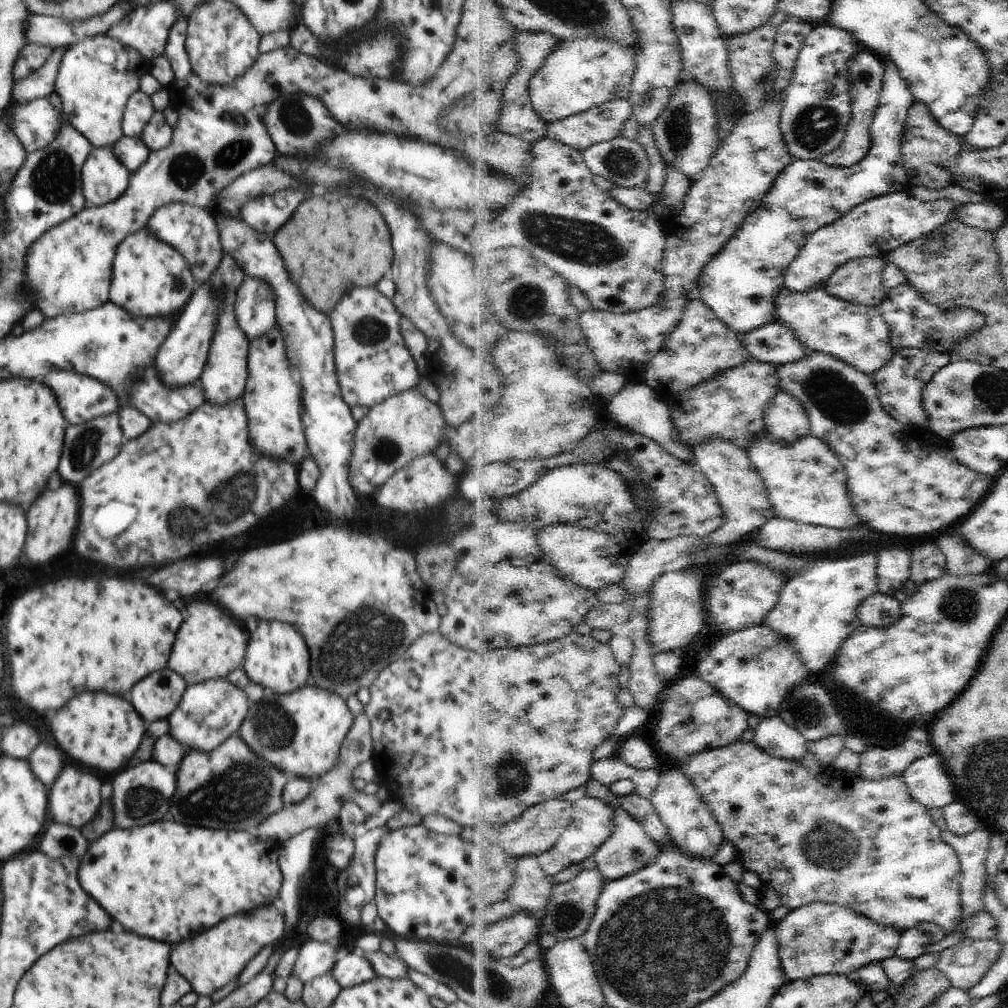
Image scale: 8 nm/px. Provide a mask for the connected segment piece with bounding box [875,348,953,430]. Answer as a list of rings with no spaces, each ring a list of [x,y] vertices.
[[[897,350],[896,360],[892,360],[890,366],[875,374],[881,401],[885,404],[886,410],[906,426],[930,430],[930,419],[924,405],[924,390],[933,377],[952,361],[949,354],[940,354],[932,350]]]

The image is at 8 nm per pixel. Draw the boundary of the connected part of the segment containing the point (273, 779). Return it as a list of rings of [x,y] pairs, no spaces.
[[[238,734],[227,738],[212,752],[187,751],[176,773],[178,788],[170,804],[170,814],[176,822],[222,830],[248,830],[256,837],[258,824],[282,809],[282,792],[289,779],[282,770],[256,756]]]

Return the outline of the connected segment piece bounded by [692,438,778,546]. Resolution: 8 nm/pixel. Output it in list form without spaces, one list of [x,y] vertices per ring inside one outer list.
[[[718,438],[716,442],[698,444],[696,448],[692,449],[692,452],[694,453],[692,463],[696,462],[696,467],[708,474],[708,478],[716,487],[720,506],[724,506],[724,512],[726,512],[726,524],[720,526],[710,536],[718,546],[730,546],[730,544],[744,542],[773,518],[778,517],[776,508],[769,497],[766,478],[762,478],[762,474],[758,472],[758,466],[754,466],[746,449],[730,442],[730,440]]]

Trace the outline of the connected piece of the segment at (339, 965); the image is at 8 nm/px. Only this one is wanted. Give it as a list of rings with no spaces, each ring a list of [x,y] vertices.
[[[357,949],[343,951],[336,959],[331,973],[343,989],[368,982],[377,976],[370,961]]]

